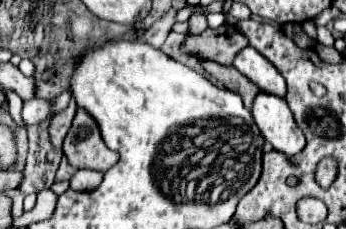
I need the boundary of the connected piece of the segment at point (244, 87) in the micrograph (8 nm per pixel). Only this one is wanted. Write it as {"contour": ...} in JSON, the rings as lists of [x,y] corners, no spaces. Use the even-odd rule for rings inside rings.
{"contour":[[[201,59],[199,63],[203,65],[203,69],[209,75],[213,75],[217,81],[221,81],[229,91],[239,93],[245,107],[251,109],[251,103],[257,95],[257,87],[253,87],[253,83],[249,83],[249,79],[245,79],[245,75],[241,75],[235,67],[225,67],[225,65],[219,65],[219,63],[213,63],[213,61]]]}

